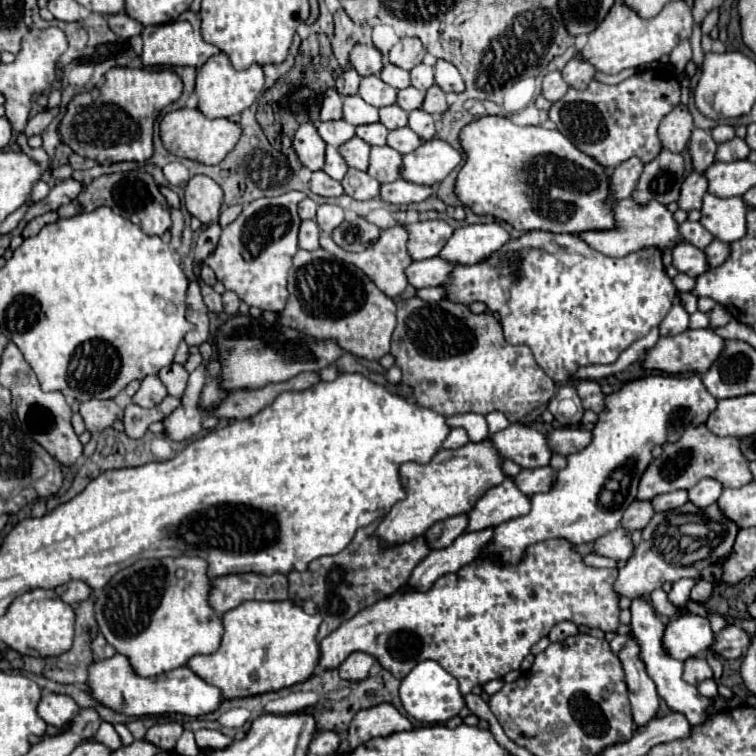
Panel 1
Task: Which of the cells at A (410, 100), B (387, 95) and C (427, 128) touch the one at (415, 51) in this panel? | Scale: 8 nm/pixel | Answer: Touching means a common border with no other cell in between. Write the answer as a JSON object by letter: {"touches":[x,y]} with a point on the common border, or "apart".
{"A":"apart","B":"apart","C":"apart"}

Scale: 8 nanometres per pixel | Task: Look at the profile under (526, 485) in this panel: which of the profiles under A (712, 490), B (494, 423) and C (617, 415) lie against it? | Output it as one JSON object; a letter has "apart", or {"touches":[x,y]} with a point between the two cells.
{"A":"apart","B":"apart","C":{"touches":[549,489]}}

